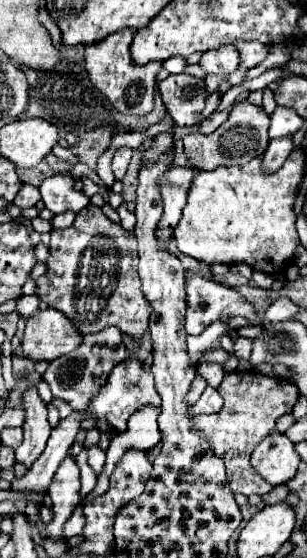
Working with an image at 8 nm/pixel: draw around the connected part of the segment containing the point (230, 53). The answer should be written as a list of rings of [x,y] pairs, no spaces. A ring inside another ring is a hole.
[[[223,45],[219,49],[205,51],[201,55],[199,65],[209,75],[227,75],[227,73],[233,73],[239,67],[239,51],[237,51],[235,45]]]

